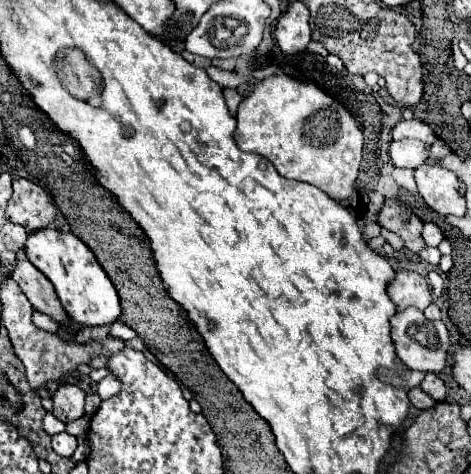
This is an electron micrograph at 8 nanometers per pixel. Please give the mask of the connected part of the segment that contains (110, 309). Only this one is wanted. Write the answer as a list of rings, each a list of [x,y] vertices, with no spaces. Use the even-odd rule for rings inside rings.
[[[56,228],[32,232],[26,240],[24,252],[26,258],[54,284],[64,310],[74,322],[80,326],[106,326],[120,318],[120,298],[114,284],[102,266],[98,266],[92,250],[72,232],[60,232]]]

